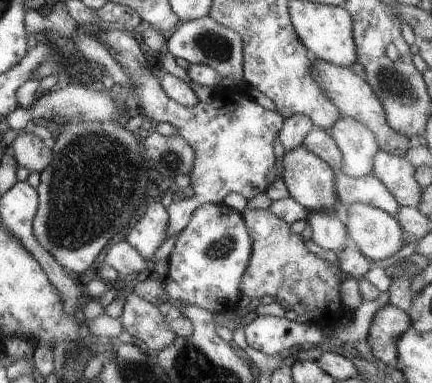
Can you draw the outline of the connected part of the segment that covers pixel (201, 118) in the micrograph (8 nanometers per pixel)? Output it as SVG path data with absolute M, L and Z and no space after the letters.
M105 23L89 27L77 26L77 29L79 34L87 34L100 48L107 49L129 76L140 107L138 112L154 124L175 125L179 135L194 150L193 166L188 175L195 195L177 203L173 202L166 208L169 217L165 229L167 237L181 232L199 205L223 203L223 199L231 193L240 194L251 201L257 194L267 192L269 184L280 176L275 167L273 153L275 139L285 119L279 112L265 109L251 98L240 94L234 87L228 87L225 92L215 93L210 104L199 102L193 108L184 107L166 95L159 78L149 69L145 49L139 47L140 43L131 30Z

